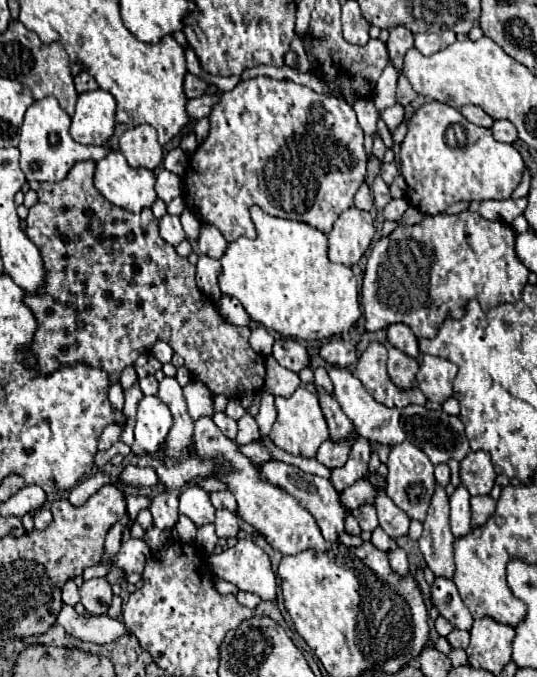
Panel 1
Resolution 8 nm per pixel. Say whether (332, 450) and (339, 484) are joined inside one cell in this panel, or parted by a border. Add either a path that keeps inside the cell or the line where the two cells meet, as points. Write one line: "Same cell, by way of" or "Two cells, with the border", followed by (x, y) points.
Two cells, with the border (330, 470), (343, 467), (348, 462), (350, 453), (352, 452), (352, 445), (354, 445), (354, 443), (357, 441), (357, 436)

